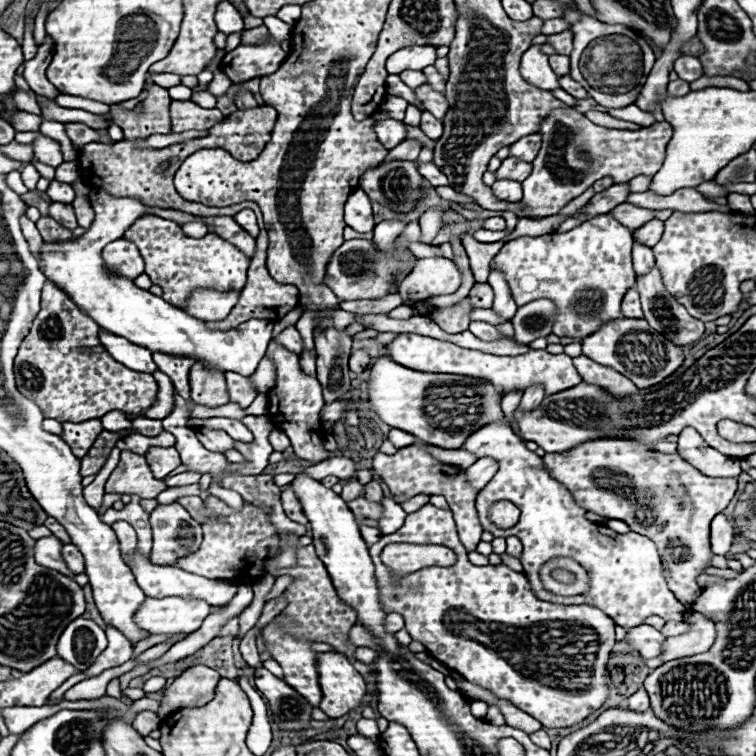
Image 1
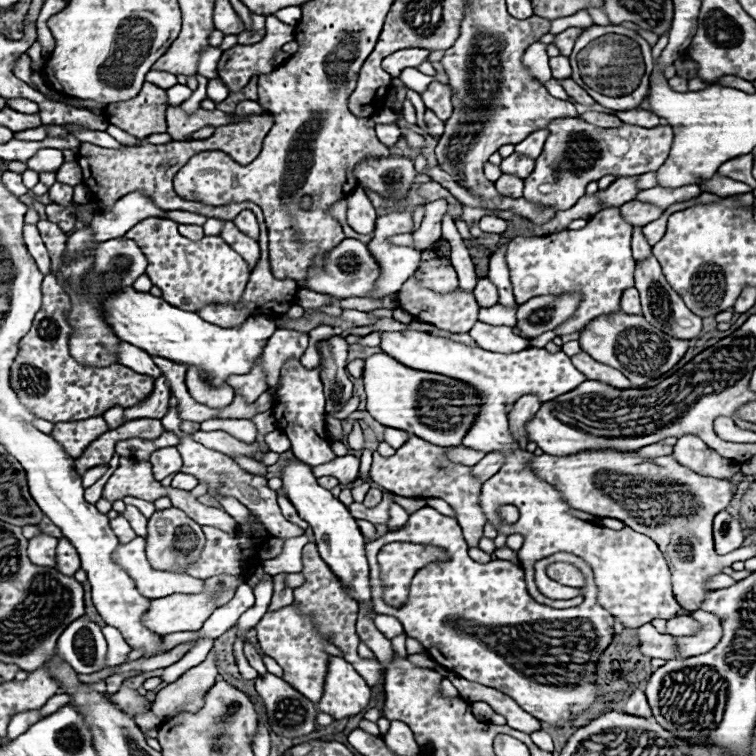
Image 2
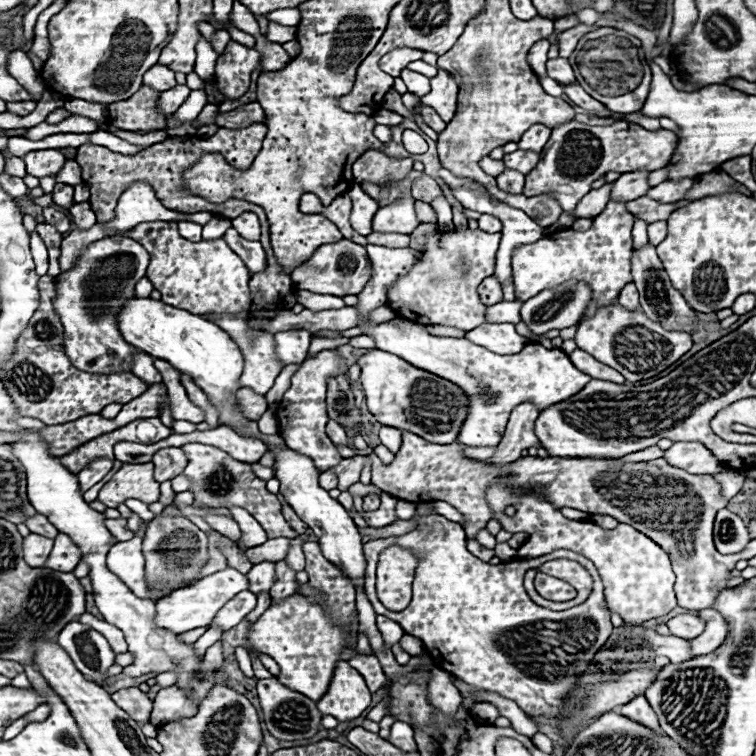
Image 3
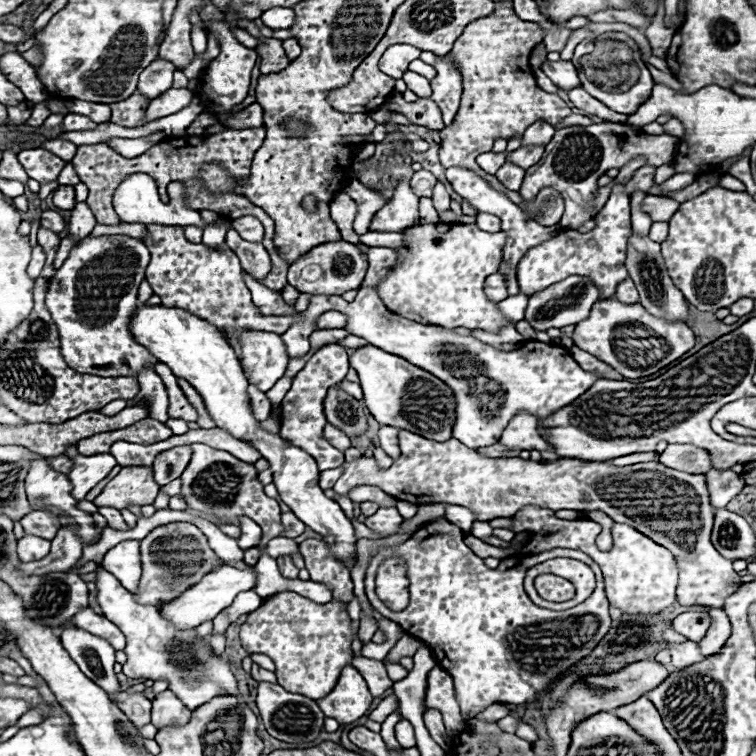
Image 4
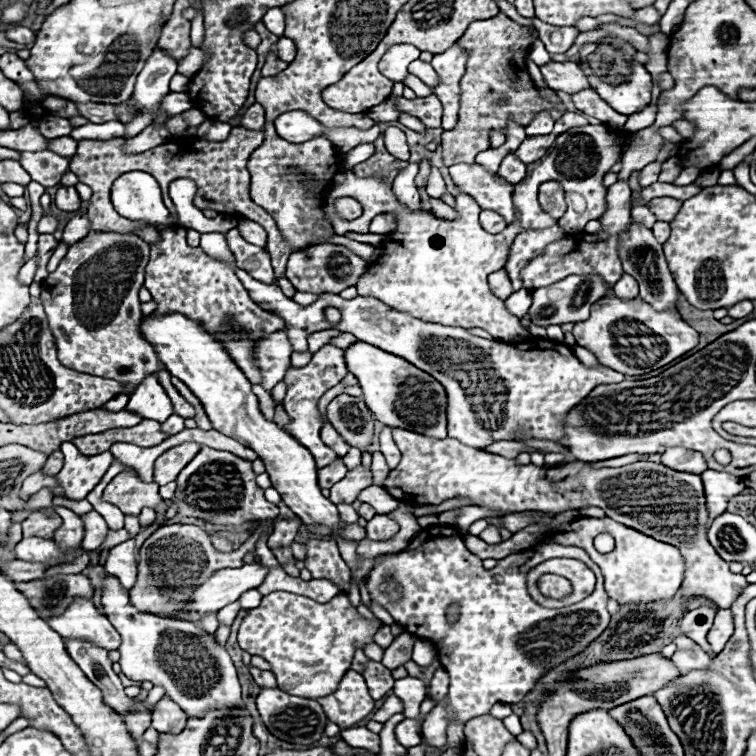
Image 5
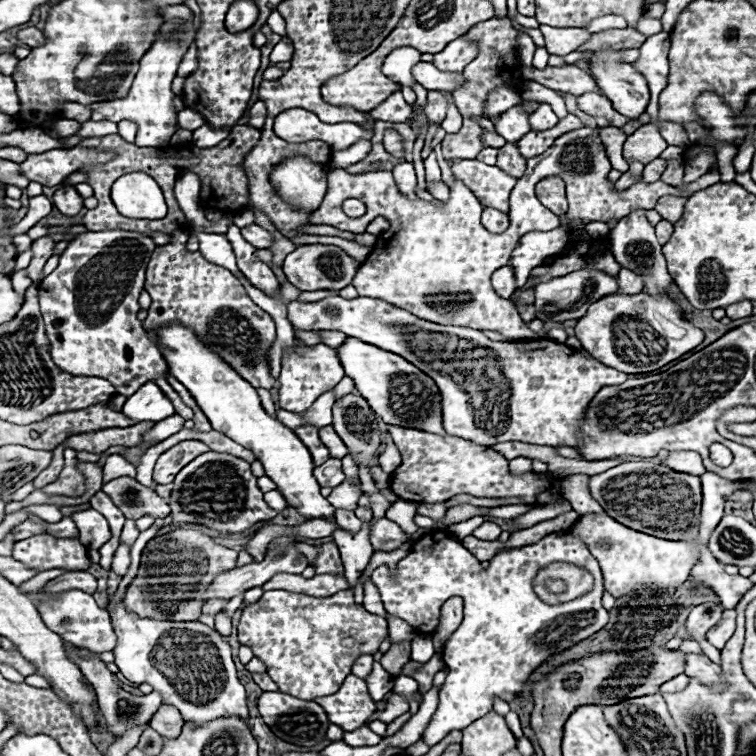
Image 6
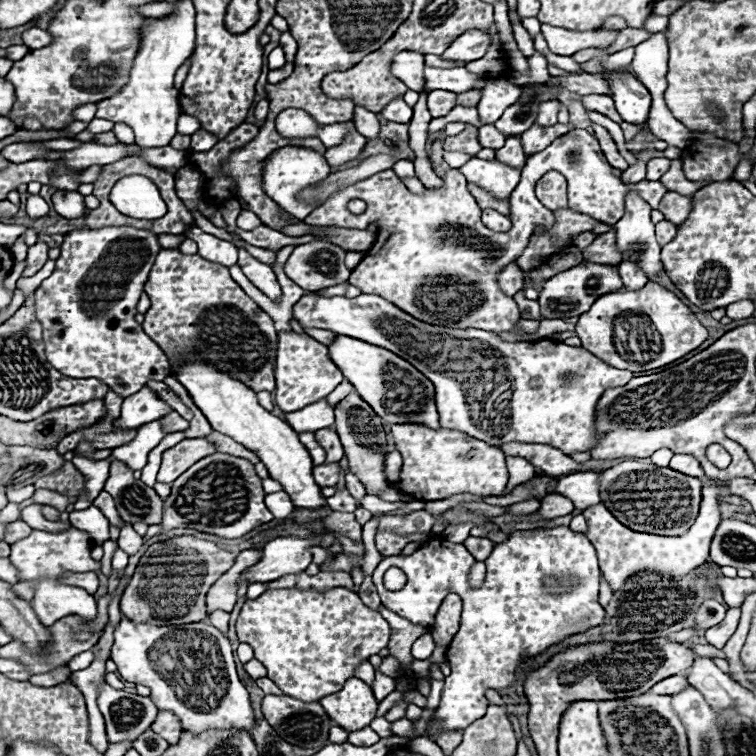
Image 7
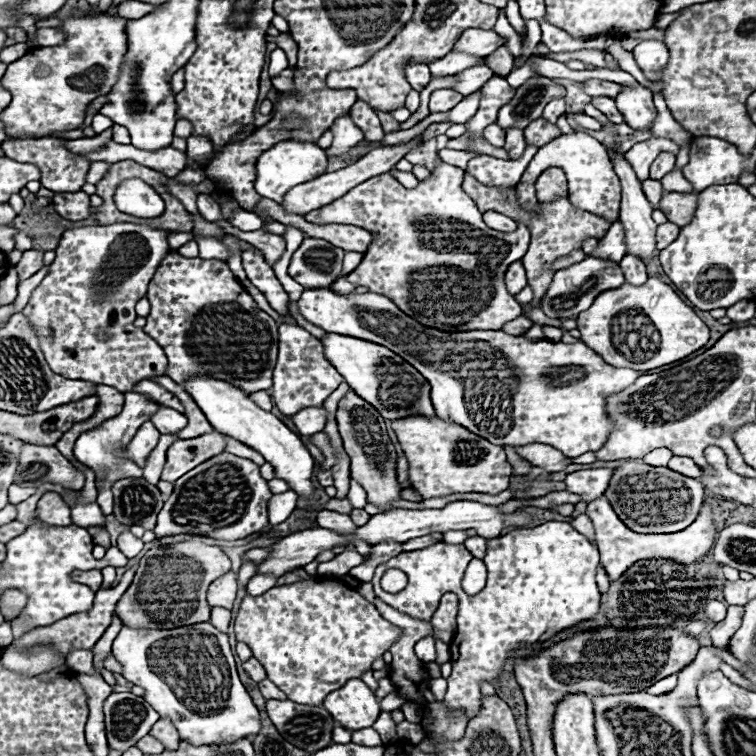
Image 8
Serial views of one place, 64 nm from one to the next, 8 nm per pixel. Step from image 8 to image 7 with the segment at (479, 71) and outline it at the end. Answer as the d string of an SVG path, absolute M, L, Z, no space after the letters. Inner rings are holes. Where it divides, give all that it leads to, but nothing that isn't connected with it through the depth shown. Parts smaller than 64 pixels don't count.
M424 66L424 88L430 90L448 90L448 92L468 92L470 88L474 88L474 80L476 76L470 72L466 72L466 68L434 68L434 66Z

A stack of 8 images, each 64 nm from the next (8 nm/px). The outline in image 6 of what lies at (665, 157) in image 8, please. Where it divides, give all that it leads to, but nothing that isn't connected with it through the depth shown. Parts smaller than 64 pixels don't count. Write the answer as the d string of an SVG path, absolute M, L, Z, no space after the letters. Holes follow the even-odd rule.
M658 158L658 160L652 160L650 164L646 164L646 166L644 166L642 182L646 182L646 184L652 184L652 182L660 180L660 176L662 176L662 172L664 172L664 170L666 170L666 160L662 160L662 158Z

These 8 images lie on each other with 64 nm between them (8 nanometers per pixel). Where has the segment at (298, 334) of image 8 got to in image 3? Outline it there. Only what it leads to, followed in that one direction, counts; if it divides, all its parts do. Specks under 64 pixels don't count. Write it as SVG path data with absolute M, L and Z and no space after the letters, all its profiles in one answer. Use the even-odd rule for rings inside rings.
M322 350L316 354L316 358L306 360L300 364L300 368L290 378L290 388L284 392L284 398L278 408L278 422L280 422L280 434L286 440L288 448L294 448L294 452L302 452L304 456L310 456L314 466L318 470L326 470L336 466L342 456L336 452L334 444L326 436L326 380L330 376L344 374L348 370L344 358L336 350Z

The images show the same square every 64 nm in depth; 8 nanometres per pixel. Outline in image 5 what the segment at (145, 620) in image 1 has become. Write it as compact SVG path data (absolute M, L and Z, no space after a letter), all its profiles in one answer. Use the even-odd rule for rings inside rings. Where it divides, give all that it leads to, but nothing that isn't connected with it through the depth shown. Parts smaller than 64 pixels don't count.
M244 564L240 568L222 568L198 586L190 596L190 608L182 612L180 620L200 622L206 614L216 614L226 604L238 600L246 590L258 588L266 576L266 568L260 564Z

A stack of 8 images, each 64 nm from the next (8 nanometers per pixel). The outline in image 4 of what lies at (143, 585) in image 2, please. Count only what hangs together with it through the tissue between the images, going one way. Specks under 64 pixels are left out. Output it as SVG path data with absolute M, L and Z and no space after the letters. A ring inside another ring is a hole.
M124 540L111 548L104 555L102 566L113 574L128 591L136 592L140 572L142 572L140 542L138 540Z

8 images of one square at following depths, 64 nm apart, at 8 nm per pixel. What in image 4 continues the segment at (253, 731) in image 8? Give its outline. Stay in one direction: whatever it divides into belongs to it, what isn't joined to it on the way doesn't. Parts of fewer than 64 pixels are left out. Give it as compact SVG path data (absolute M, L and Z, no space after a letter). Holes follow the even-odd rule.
M96 562L96 588L98 604L102 616L116 624L126 636L126 664L124 674L130 678L150 678L150 680L168 680L170 690L186 704L186 708L196 710L198 706L210 702L218 694L238 694L236 678L230 672L226 656L212 656L210 646L202 638L194 636L194 630L178 630L158 616L158 610L150 604L138 604L134 594L128 592L110 572L102 568L102 562Z

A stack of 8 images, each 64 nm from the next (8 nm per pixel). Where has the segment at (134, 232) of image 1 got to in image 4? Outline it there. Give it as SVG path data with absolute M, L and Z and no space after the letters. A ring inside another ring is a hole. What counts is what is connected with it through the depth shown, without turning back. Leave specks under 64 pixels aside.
M146 224L146 236L140 238L150 254L152 260L146 268L146 280L150 282L154 294L158 294L162 298L164 306L170 308L184 308L188 312L192 312L194 316L200 316L204 320L208 320L210 324L214 324L216 328L220 328L222 332L226 330L262 330L262 332L286 332L290 328L290 324L294 322L294 318L288 316L262 316L252 300L250 300L250 290L244 284L244 270L240 266L238 256L226 246L218 246L218 248L210 248L204 244L192 244L184 238L184 232L180 226L164 226L164 224ZM324 312L318 320L316 320L316 330L334 330L334 328L344 328L346 326L348 316L344 316L342 312Z

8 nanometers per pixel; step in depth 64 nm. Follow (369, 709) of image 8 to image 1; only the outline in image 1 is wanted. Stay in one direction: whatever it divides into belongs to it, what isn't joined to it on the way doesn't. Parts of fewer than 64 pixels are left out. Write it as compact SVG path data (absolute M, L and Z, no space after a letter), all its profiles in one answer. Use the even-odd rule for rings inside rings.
M338 652L318 654L318 674L322 686L320 710L330 718L340 718L362 704L366 682L354 664Z

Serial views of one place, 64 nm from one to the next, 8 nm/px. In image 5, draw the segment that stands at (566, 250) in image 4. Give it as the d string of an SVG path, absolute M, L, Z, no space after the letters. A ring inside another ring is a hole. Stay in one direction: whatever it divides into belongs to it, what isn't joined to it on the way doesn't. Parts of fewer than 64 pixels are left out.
M616 182L608 188L608 206L606 212L600 216L600 232L596 234L586 234L586 232L578 232L578 234L568 234L562 240L550 244L544 248L542 254L534 256L526 268L522 268L522 286L526 290L534 290L534 288L544 288L546 284L554 284L554 280L562 280L570 274L594 274L594 276L602 276L602 280L606 280L608 288L612 288L620 278L622 278L622 262L618 256L618 240L620 240L620 232L622 228L626 228L626 224L630 224L630 186L628 182Z

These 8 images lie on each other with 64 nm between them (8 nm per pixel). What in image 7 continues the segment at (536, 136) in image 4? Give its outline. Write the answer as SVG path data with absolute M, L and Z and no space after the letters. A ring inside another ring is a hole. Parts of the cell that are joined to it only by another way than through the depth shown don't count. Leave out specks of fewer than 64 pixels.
M550 100L550 102L542 102L540 104L540 110L538 110L538 116L534 120L534 124L542 124L542 126L550 126L550 124L556 124L556 114L558 114L558 106L560 102L556 100Z

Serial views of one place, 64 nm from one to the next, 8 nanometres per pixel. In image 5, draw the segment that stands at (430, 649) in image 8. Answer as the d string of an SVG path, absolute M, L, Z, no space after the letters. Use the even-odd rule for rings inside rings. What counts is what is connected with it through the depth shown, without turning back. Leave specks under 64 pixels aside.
M416 640L414 644L414 654L412 660L420 666L420 668L428 668L434 660L434 646L426 640Z

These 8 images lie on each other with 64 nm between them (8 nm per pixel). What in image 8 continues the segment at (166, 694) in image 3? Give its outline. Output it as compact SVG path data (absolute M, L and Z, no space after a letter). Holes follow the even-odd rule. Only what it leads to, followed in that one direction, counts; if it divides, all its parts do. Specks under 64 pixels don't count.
M160 718L158 724L154 724L154 728L150 730L150 734L154 738L158 738L166 746L166 750L176 750L178 744L180 744L180 736L178 736L178 730L172 724L172 720Z

